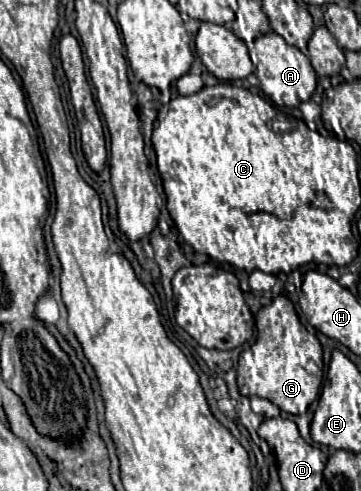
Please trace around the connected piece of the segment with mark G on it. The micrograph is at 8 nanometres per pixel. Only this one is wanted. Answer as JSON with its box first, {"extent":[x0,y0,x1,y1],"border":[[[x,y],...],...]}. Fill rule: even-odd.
{"extent":[238,296,325,414],"border":[[[277,296],[269,306],[263,306],[257,312],[255,322],[257,340],[250,350],[243,351],[238,359],[239,392],[243,396],[267,398],[283,412],[303,414],[309,404],[318,397],[325,373],[323,349],[319,340],[314,334],[307,332],[307,328],[303,328],[295,306],[285,296]],[[309,364],[315,364],[317,370],[309,370]]]}

